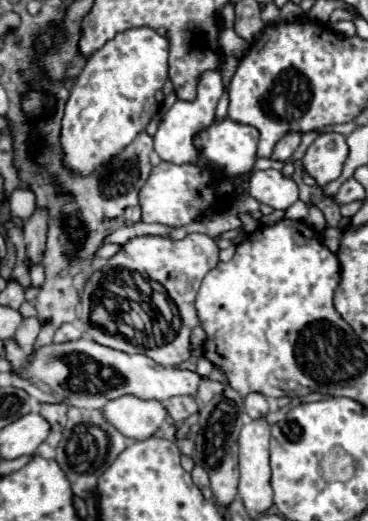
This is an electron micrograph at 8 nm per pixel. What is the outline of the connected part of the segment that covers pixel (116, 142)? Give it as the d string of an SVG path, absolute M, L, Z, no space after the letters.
M144 26L118 32L88 58L84 70L78 74L74 86L70 88L70 100L66 104L62 120L62 150L64 162L70 170L78 174L94 172L100 164L106 164L108 160L112 160L112 156L120 154L148 126L150 118L158 112L164 100L162 86L168 78L168 50L168 36Z

